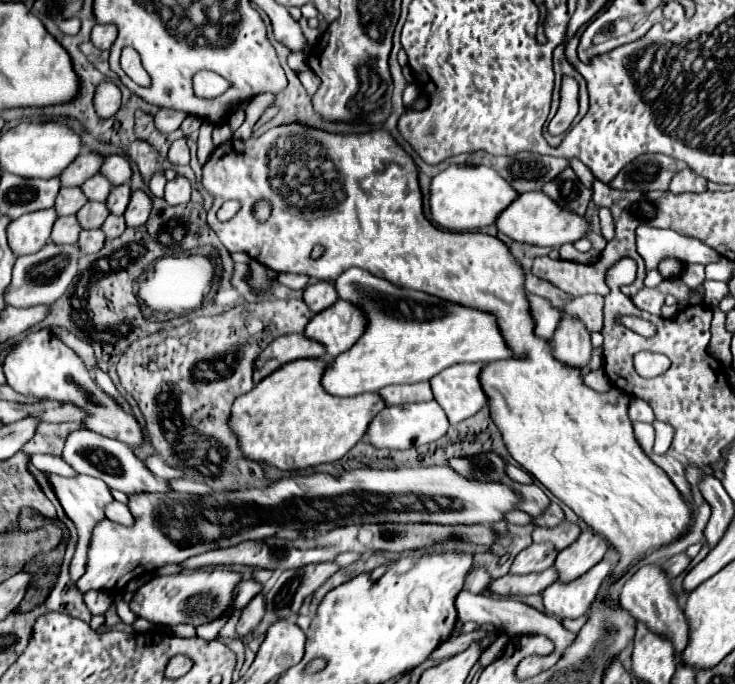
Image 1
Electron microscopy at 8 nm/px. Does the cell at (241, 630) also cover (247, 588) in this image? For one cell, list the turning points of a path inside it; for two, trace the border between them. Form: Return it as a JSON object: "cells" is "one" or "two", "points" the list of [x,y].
{"cells":"two","points":[[241,610],[244,609],[250,603],[250,600],[253,600],[258,594],[264,593]]}

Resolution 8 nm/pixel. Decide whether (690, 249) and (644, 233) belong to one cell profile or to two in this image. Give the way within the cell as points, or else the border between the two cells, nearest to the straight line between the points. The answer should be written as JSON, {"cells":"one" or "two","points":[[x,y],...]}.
{"cells":"one","points":[[667,241]]}

